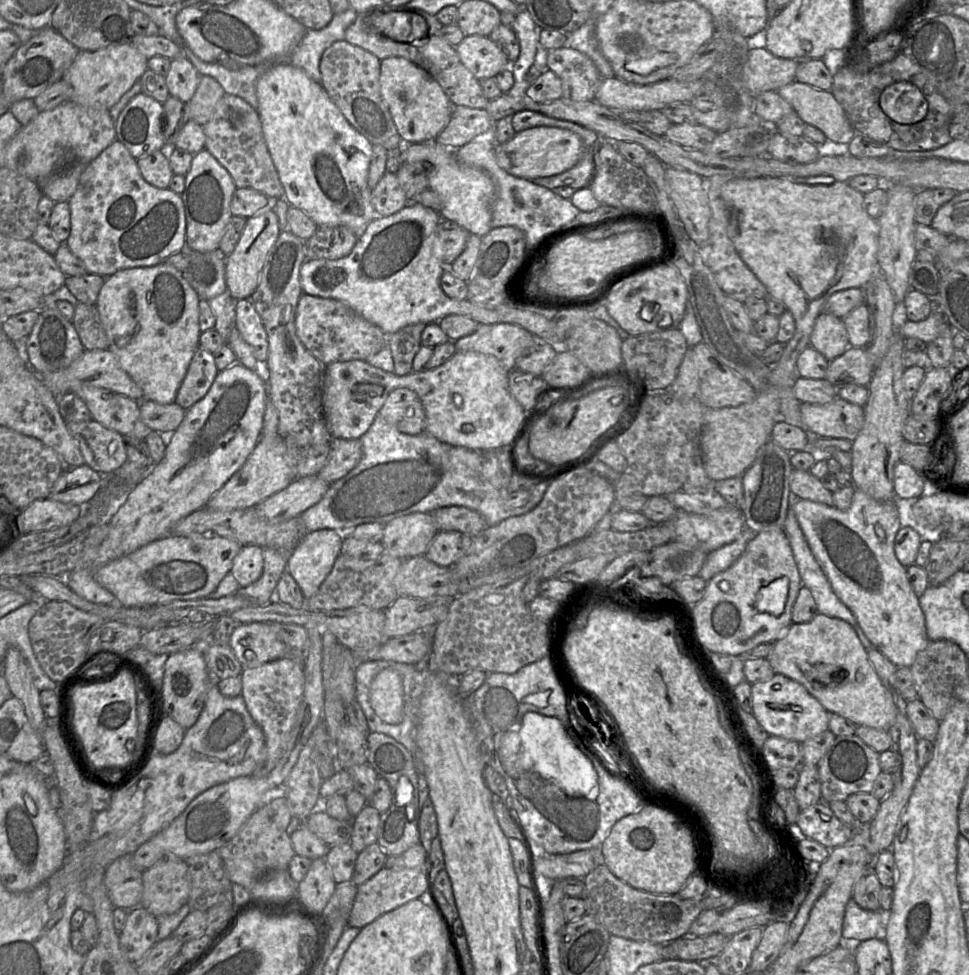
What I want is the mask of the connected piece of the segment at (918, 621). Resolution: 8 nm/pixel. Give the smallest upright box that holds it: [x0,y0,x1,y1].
[792,489,930,668]

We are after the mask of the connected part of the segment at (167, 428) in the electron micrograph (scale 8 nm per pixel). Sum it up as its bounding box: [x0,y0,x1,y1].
[139,400,186,436]

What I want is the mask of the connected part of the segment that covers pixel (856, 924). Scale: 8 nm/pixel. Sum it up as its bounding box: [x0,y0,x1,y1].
[842,898,886,946]

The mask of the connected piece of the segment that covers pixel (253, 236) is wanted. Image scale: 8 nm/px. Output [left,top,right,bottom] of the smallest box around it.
[225,210,281,300]

